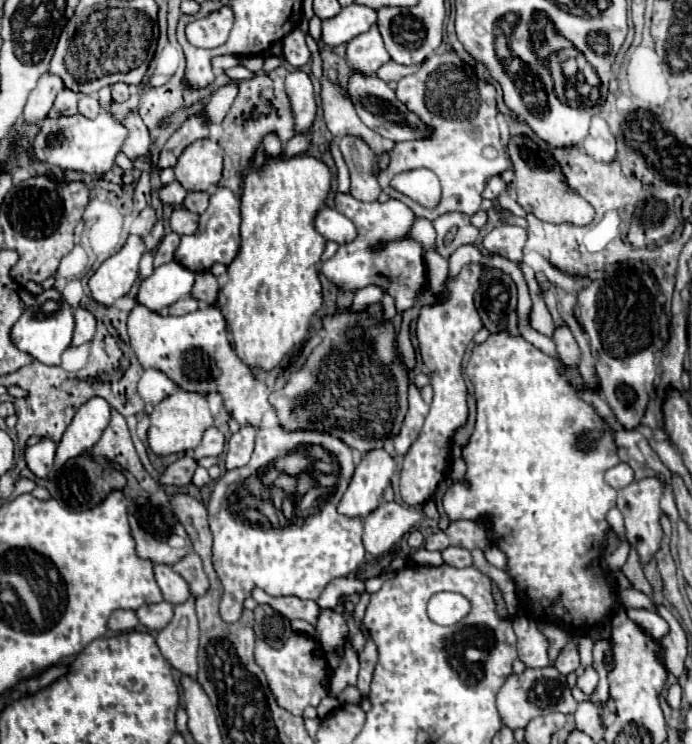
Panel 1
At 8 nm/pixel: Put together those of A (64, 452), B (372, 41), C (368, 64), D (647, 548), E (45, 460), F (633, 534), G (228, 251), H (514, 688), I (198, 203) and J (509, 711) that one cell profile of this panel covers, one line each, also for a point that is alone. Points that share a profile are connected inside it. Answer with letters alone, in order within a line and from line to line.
A
B C
D F
E
G
H J
I

